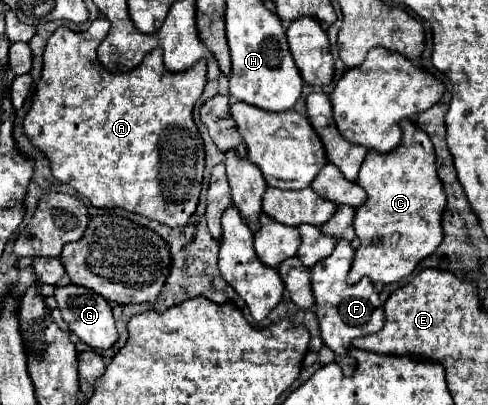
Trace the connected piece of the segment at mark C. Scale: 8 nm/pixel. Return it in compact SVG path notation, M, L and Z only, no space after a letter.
M404 120L402 128L404 138L396 150L388 154L370 150L360 168L356 182L368 198L354 214L354 230L360 238L360 248L356 250L346 278L350 284L356 284L364 276L374 284L398 282L442 242L440 220L446 206L446 194L436 174L434 146L412 120Z

